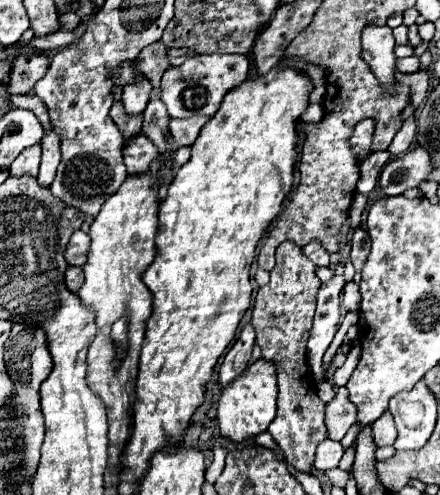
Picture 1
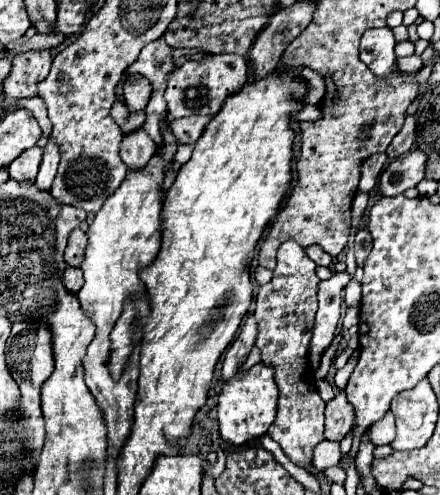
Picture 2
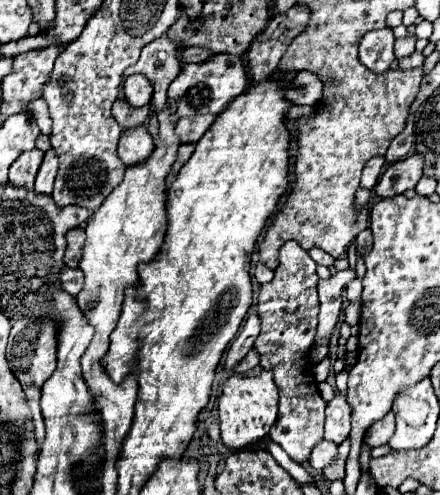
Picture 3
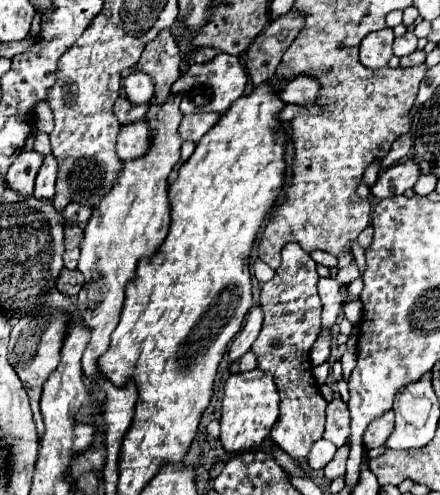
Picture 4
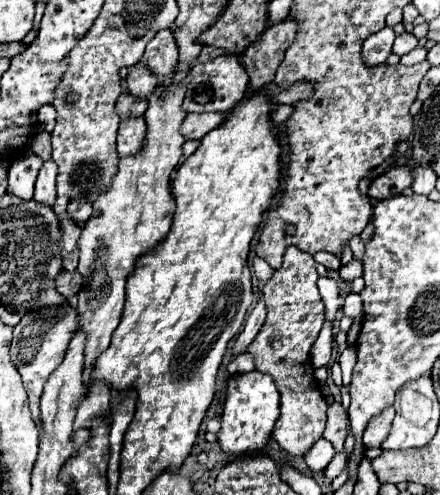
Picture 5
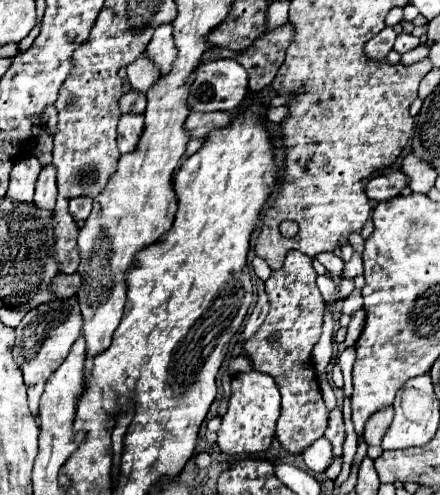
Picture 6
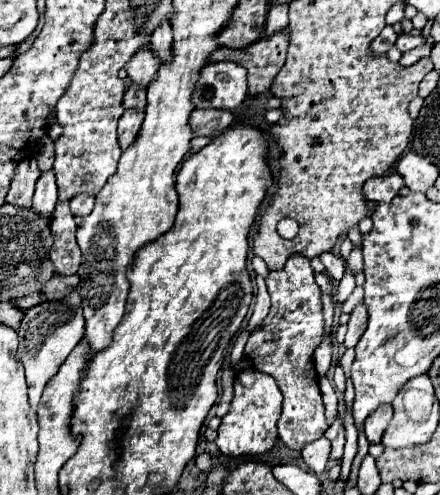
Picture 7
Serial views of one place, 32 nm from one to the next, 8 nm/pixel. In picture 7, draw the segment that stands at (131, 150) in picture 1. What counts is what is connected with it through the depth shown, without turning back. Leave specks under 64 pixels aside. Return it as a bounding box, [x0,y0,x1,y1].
[118,112,144,152]

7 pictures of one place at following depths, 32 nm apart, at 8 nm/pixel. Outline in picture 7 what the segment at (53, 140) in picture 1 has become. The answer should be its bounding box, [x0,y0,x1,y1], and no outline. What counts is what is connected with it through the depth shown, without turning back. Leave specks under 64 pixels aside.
[32,170,58,214]

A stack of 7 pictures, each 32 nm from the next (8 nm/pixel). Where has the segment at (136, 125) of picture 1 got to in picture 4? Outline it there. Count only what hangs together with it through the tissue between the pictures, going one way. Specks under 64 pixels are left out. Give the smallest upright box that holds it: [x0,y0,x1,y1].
[114,96,148,126]

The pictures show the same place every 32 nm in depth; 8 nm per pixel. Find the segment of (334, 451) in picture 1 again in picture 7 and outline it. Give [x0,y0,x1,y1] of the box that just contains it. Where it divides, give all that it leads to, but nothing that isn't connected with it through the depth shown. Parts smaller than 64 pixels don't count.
[302,438,330,474]

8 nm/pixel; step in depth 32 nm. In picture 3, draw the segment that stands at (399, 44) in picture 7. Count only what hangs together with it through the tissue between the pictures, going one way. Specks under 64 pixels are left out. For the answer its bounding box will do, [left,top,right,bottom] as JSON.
[394,36,416,58]

